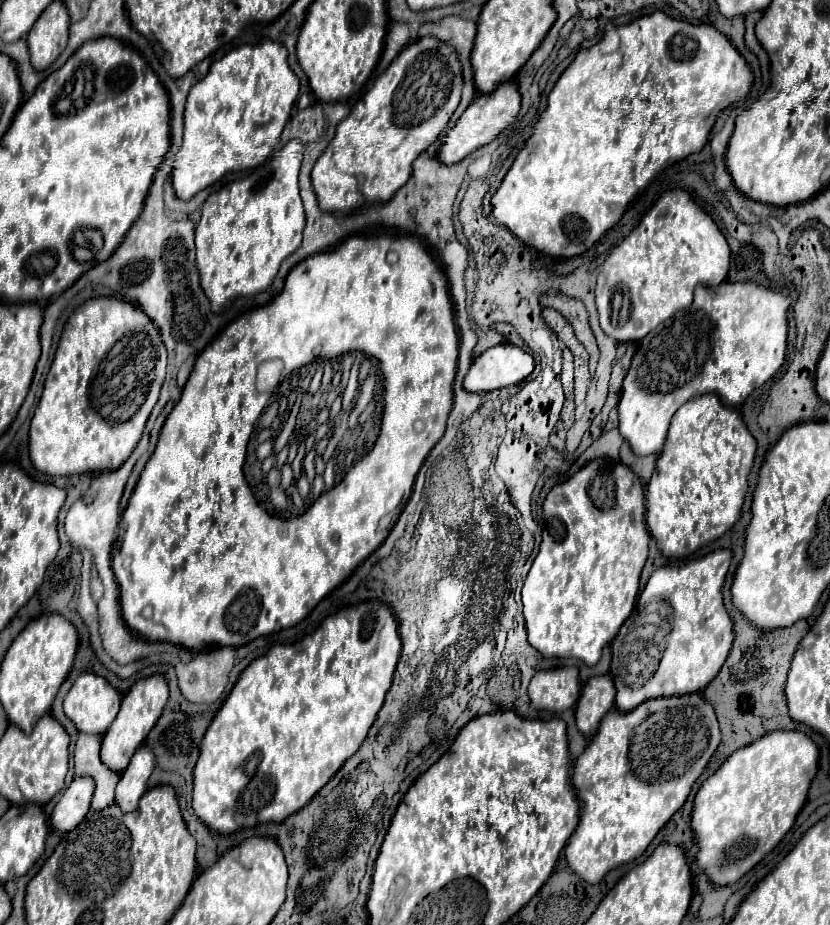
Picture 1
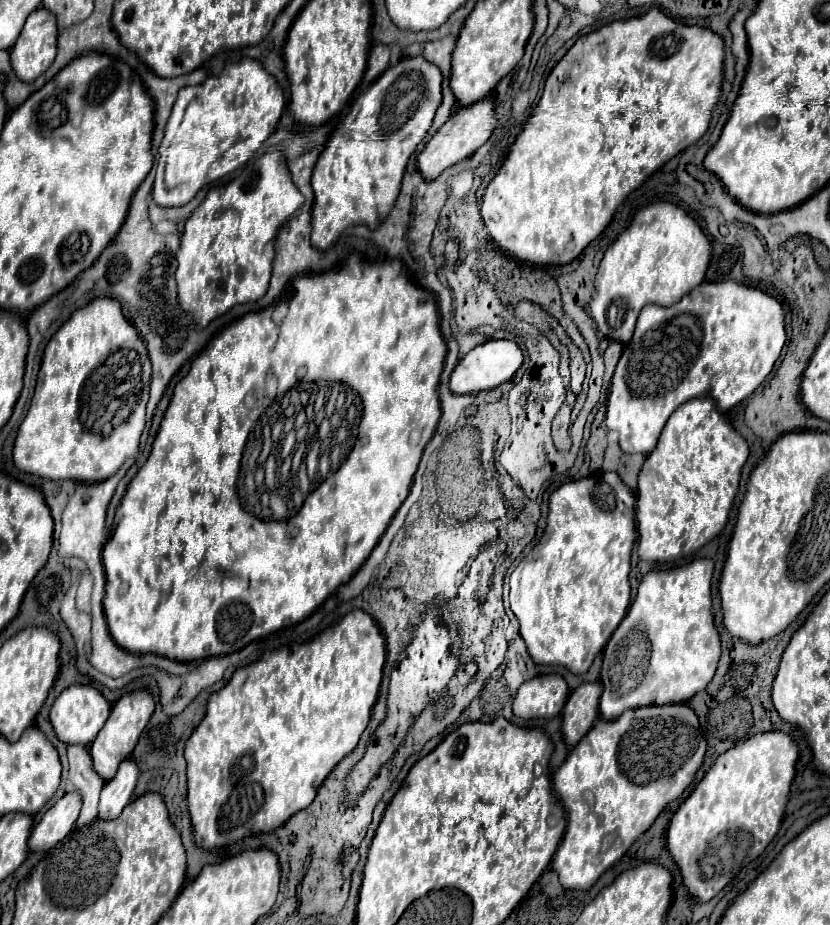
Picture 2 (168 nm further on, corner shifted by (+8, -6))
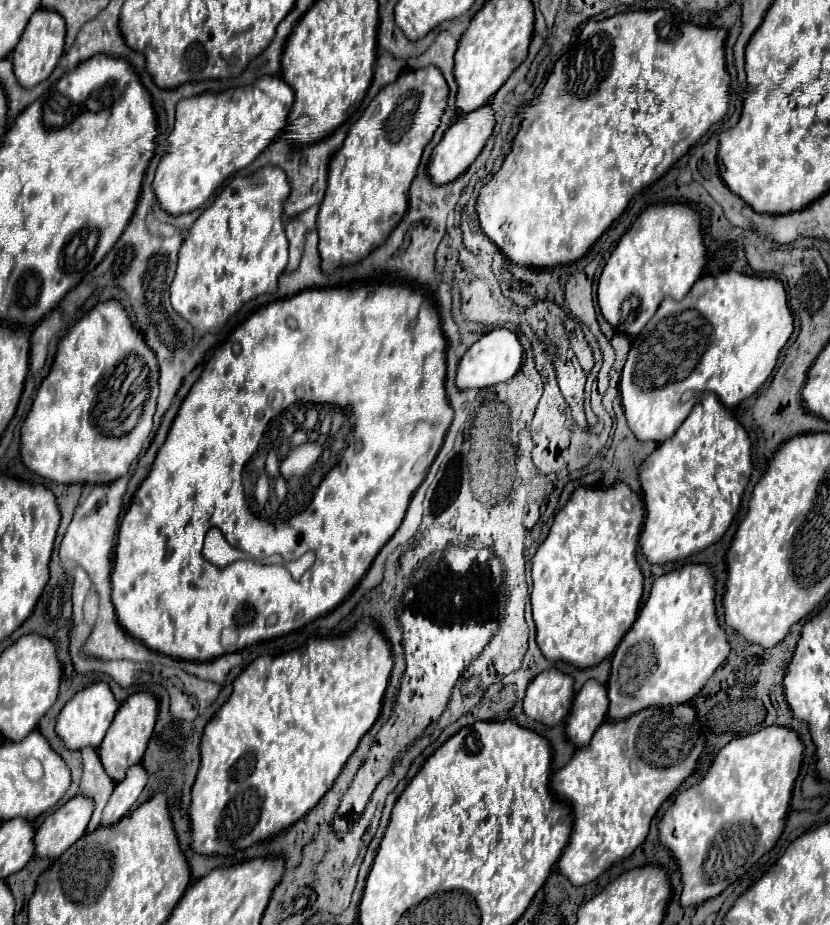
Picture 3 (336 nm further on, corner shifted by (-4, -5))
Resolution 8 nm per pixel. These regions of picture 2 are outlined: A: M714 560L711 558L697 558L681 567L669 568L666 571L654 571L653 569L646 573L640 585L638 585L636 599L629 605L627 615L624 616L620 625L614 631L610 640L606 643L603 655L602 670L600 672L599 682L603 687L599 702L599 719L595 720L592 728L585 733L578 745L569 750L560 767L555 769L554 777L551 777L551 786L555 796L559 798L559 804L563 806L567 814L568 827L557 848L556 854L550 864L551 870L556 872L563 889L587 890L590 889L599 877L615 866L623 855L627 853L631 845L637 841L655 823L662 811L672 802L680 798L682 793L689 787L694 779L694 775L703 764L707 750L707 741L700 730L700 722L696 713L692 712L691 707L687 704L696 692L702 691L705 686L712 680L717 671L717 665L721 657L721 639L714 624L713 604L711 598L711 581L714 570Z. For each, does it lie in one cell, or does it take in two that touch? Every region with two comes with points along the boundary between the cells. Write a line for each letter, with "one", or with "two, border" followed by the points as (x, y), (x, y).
A: two, border (686, 704), (679, 702), (637, 706), (635, 708), (628, 708), (614, 719), (600, 717)

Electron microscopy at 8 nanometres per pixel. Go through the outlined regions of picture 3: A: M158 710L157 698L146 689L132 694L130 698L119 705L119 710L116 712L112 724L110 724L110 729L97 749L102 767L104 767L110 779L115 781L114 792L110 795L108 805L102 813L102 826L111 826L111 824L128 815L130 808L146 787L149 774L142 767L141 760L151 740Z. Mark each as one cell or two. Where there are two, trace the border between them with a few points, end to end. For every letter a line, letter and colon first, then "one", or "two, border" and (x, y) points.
A: two, border (140, 763), (134, 763), (126, 771), (123, 778), (115, 783)

